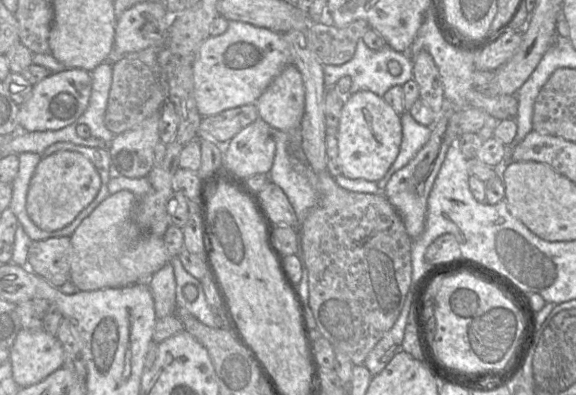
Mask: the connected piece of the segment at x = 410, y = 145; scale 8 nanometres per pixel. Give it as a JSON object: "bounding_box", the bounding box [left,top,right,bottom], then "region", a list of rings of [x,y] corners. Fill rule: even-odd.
{"bounding_box":[377,112,431,191],"region":[[[409,112],[402,113],[400,121],[402,126],[400,151],[385,176],[377,182],[381,191],[385,189],[392,175],[407,165],[430,138],[431,127],[417,123]]]}

